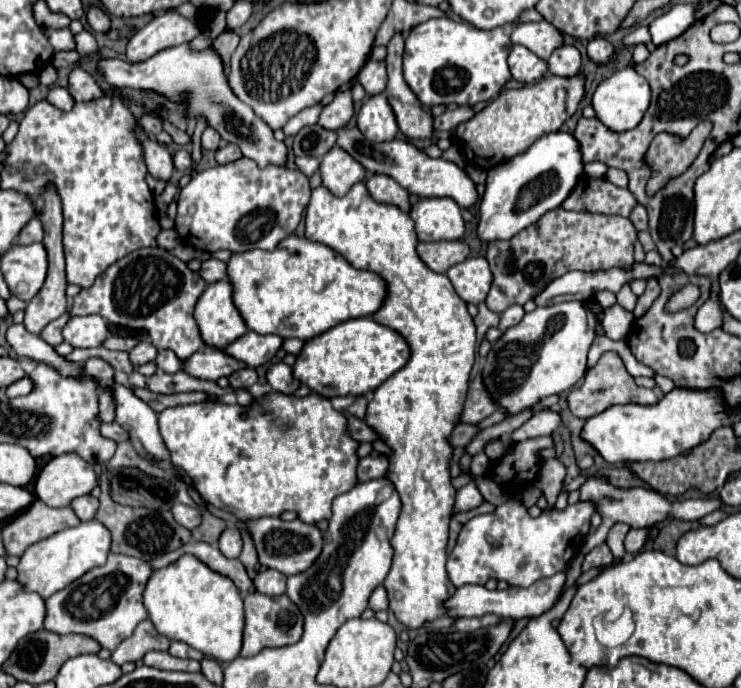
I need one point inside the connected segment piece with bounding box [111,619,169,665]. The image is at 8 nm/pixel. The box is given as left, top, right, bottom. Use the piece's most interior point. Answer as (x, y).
(145, 638)

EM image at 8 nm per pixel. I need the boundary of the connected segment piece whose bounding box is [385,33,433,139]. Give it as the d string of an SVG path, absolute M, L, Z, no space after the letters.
M395 33L387 45L387 75L389 83L385 95L395 111L397 125L409 139L429 139L433 135L433 117L423 111L419 99L409 89L401 71L403 57L403 33Z

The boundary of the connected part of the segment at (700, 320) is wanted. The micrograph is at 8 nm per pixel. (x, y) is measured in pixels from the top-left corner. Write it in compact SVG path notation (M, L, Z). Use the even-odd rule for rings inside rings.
M715 277L711 279L711 293L709 295L711 297L699 307L699 311L695 315L695 327L701 333L709 333L709 331L723 325L723 311L719 305L719 283Z

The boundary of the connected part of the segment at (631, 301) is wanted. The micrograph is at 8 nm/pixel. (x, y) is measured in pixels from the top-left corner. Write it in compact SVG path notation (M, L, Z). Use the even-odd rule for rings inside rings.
M629 285L621 287L621 291L617 293L617 303L619 303L621 307L625 307L627 311L633 311L633 309L635 309L637 297L635 297L635 295L633 295L633 291L629 289Z

